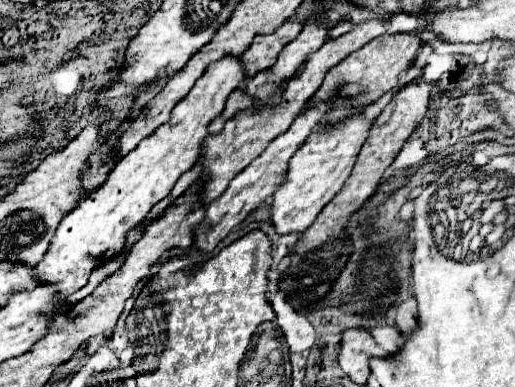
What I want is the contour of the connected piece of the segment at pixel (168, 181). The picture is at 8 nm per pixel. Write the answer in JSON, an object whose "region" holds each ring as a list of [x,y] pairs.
{"region":[[[227,55],[213,61],[187,97],[173,107],[171,119],[153,131],[153,135],[145,137],[129,155],[121,157],[107,181],[97,187],[95,193],[83,197],[79,205],[63,217],[49,251],[41,263],[35,265],[33,277],[41,283],[55,283],[61,295],[71,295],[81,289],[97,265],[109,261],[111,255],[123,249],[125,233],[145,219],[151,207],[171,193],[175,181],[197,163],[209,123],[221,115],[227,97],[243,85],[243,81],[245,67],[241,67],[241,57]]]}

